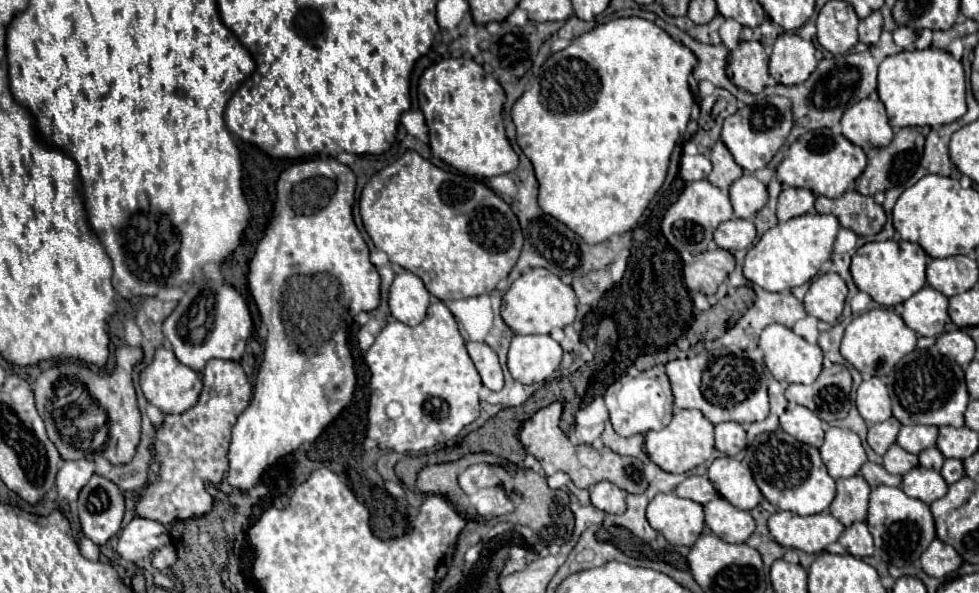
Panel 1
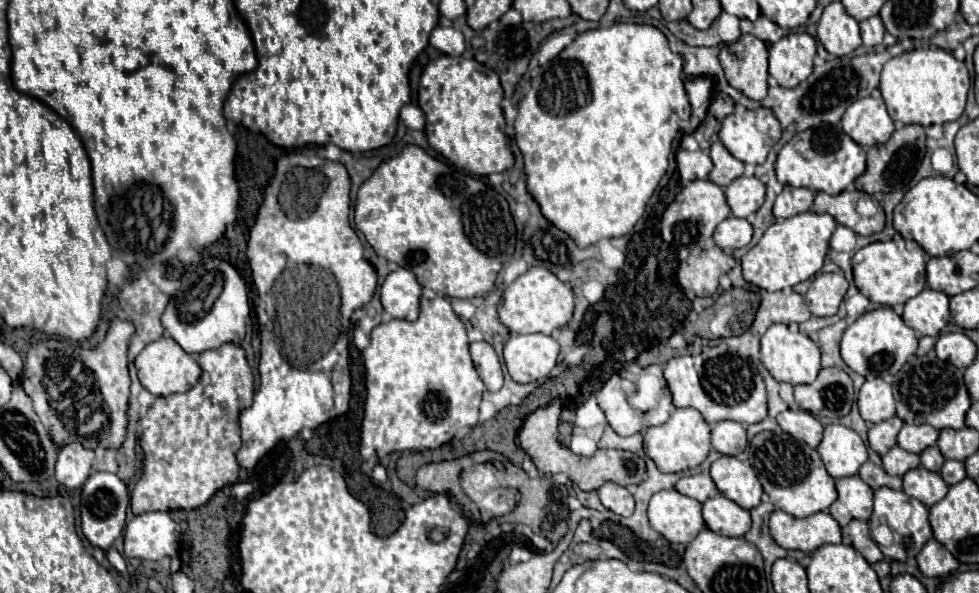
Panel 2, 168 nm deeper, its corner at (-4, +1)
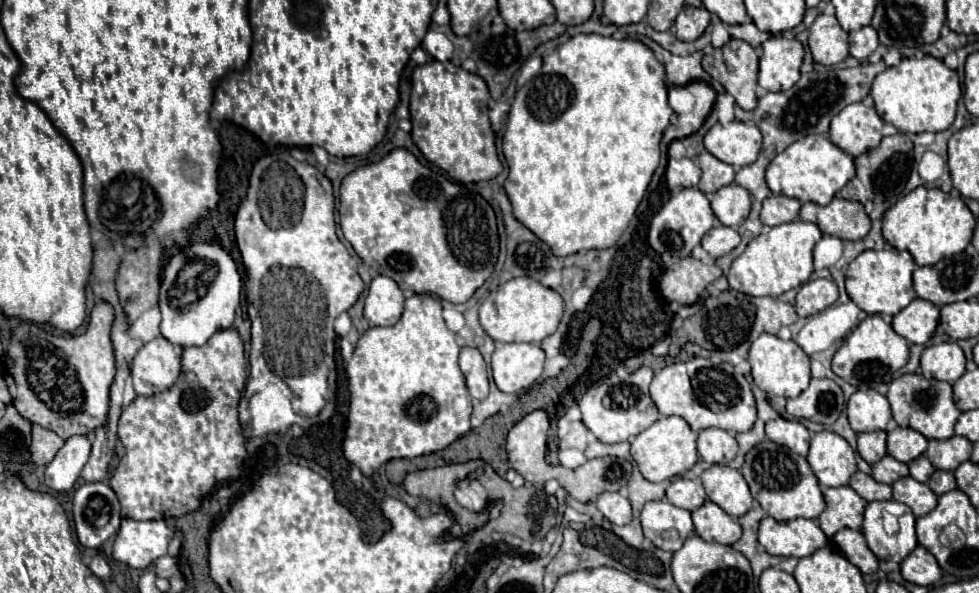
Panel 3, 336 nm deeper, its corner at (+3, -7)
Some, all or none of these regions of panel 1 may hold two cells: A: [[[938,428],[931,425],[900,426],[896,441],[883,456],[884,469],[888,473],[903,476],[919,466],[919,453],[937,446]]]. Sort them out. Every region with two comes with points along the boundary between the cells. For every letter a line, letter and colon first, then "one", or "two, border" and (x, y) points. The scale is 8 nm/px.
A: two, border (895, 443), (906, 450), (917, 455)

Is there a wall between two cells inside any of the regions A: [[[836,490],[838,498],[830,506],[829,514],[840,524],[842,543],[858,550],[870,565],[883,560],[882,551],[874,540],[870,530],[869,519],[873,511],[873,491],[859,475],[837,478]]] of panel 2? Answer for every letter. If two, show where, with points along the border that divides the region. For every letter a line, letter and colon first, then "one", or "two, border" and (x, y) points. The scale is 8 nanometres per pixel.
A: two, border (868, 521), (855, 518), (841, 527)

